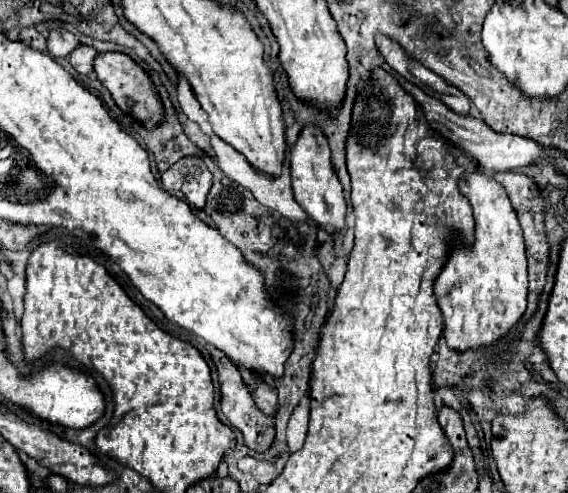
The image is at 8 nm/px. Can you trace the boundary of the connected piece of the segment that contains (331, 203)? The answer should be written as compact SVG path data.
M316 124L304 126L298 140L290 148L290 168L292 168L294 198L306 210L306 214L322 228L326 228L328 224L332 224L334 228L342 228L344 216L346 216L346 202L344 202L342 186L340 186L334 166L330 162L328 140Z

